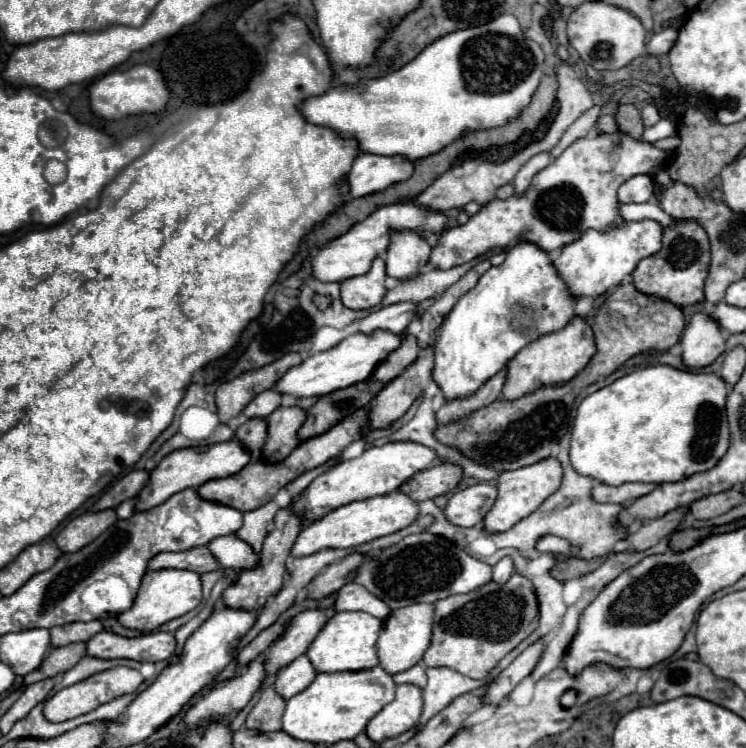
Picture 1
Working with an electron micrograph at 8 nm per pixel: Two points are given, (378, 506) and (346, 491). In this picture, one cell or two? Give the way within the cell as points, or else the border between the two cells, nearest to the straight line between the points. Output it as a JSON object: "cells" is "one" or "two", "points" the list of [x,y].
{"cells":"two","points":[[318,519],[328,514],[328,512],[340,508],[340,506],[350,504],[350,502],[391,494],[400,489]]}

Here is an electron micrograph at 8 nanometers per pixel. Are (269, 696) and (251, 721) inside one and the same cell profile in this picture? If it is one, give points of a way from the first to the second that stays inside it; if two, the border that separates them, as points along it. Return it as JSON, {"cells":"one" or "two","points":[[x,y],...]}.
{"cells":"one","points":[[250,720]]}

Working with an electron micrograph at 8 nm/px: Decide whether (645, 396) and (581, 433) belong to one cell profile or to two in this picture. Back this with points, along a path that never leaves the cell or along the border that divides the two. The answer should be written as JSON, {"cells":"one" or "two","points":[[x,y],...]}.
{"cells":"one","points":[[652,397]]}

